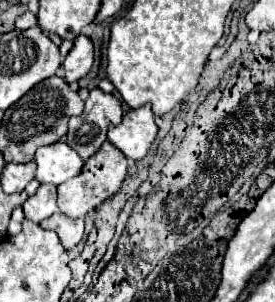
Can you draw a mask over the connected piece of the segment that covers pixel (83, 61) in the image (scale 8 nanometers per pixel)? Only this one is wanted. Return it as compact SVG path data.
M79 35L75 39L73 49L69 51L69 55L63 61L63 67L61 67L63 79L67 79L75 87L77 81L91 71L93 61L95 61L93 41L87 35Z

